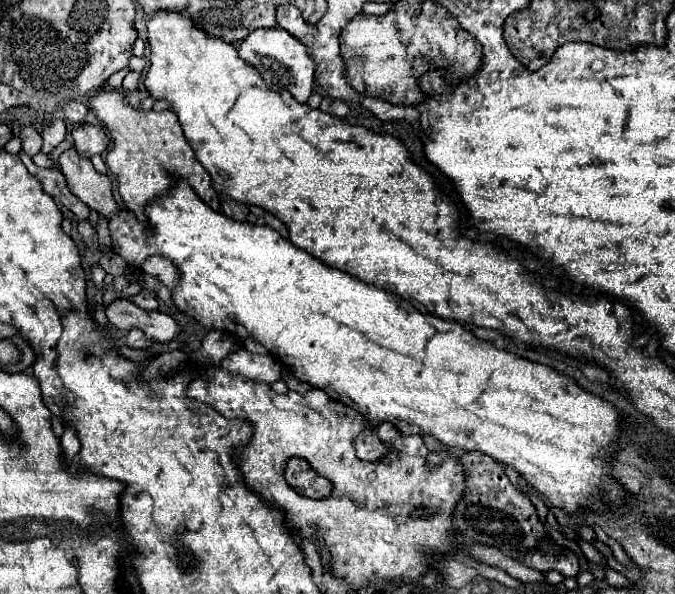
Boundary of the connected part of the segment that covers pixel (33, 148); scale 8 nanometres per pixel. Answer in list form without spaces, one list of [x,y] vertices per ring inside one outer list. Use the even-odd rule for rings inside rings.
[[[25,124],[21,126],[21,134],[19,134],[21,142],[23,142],[23,152],[27,152],[29,156],[35,156],[39,152],[39,144],[41,144],[41,136],[39,132],[31,126],[31,124]]]

